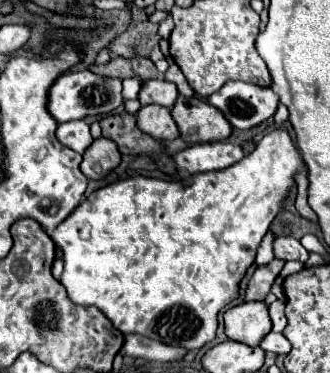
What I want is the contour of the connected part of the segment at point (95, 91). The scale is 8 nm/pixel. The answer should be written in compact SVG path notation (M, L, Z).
M89 69L61 75L51 85L49 95L47 95L47 109L57 123L67 123L67 121L73 121L73 119L85 119L89 115L107 115L113 109L117 109L121 103L123 103L121 81L99 77L99 75L91 73Z

